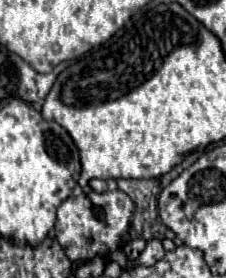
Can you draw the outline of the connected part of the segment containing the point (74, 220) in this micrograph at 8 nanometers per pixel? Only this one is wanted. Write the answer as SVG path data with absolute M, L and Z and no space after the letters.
M74 192L68 196L60 208L56 218L56 240L60 242L62 250L66 250L66 256L70 260L90 260L96 254L106 254L120 246L120 236L128 230L130 218L132 218L132 200L120 192Z

